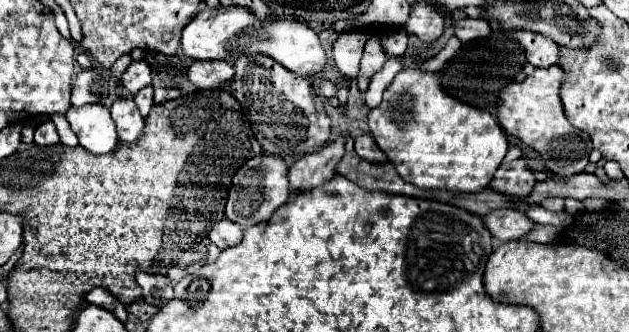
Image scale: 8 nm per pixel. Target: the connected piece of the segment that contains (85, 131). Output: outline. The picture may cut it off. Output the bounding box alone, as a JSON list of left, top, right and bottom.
[65,104,117,154]

